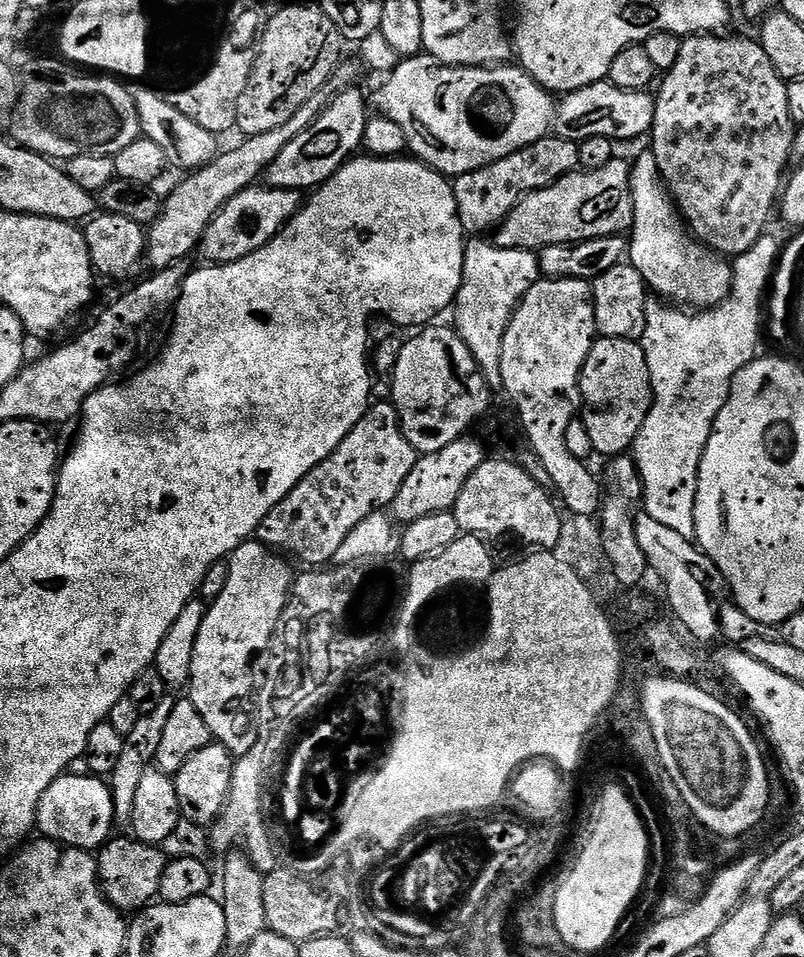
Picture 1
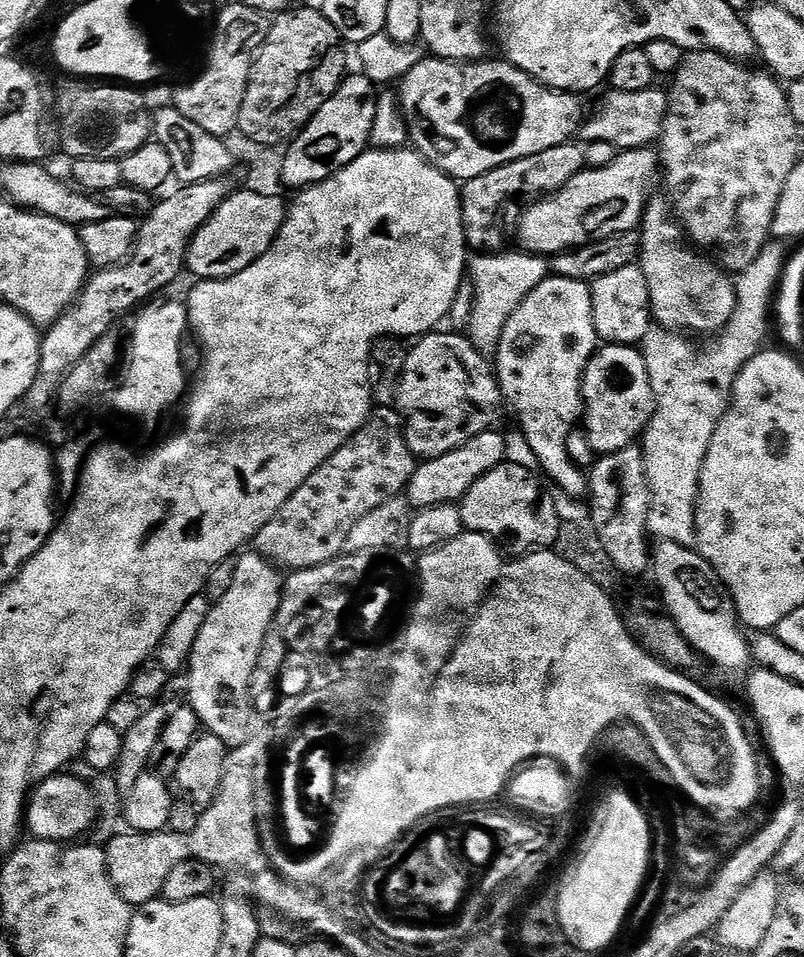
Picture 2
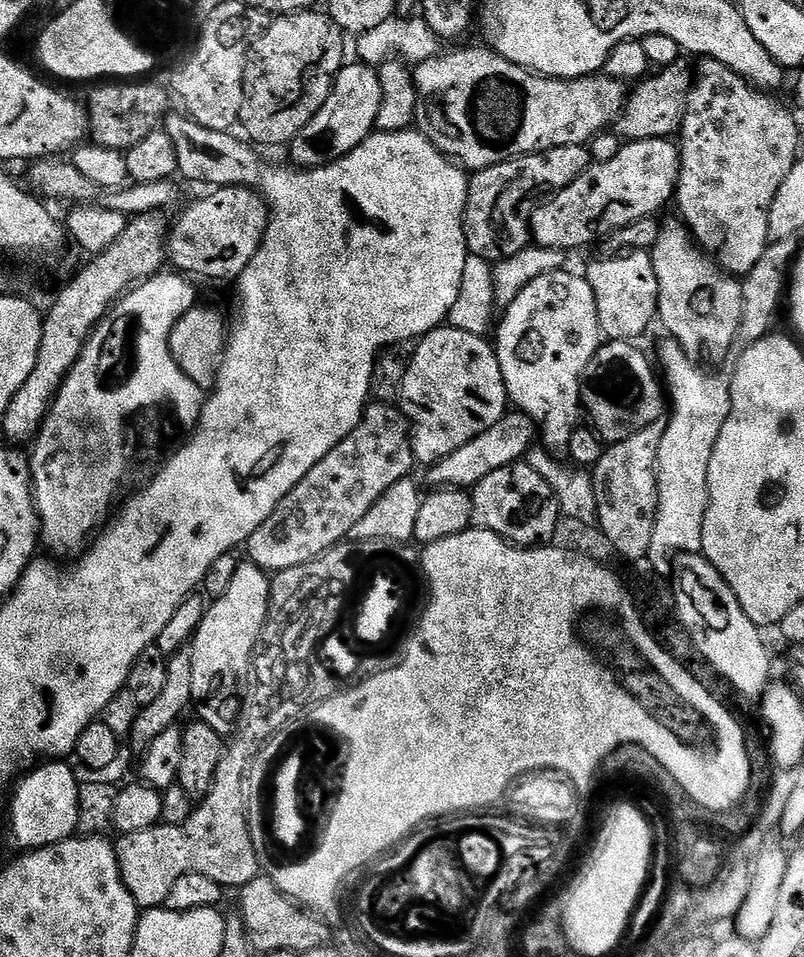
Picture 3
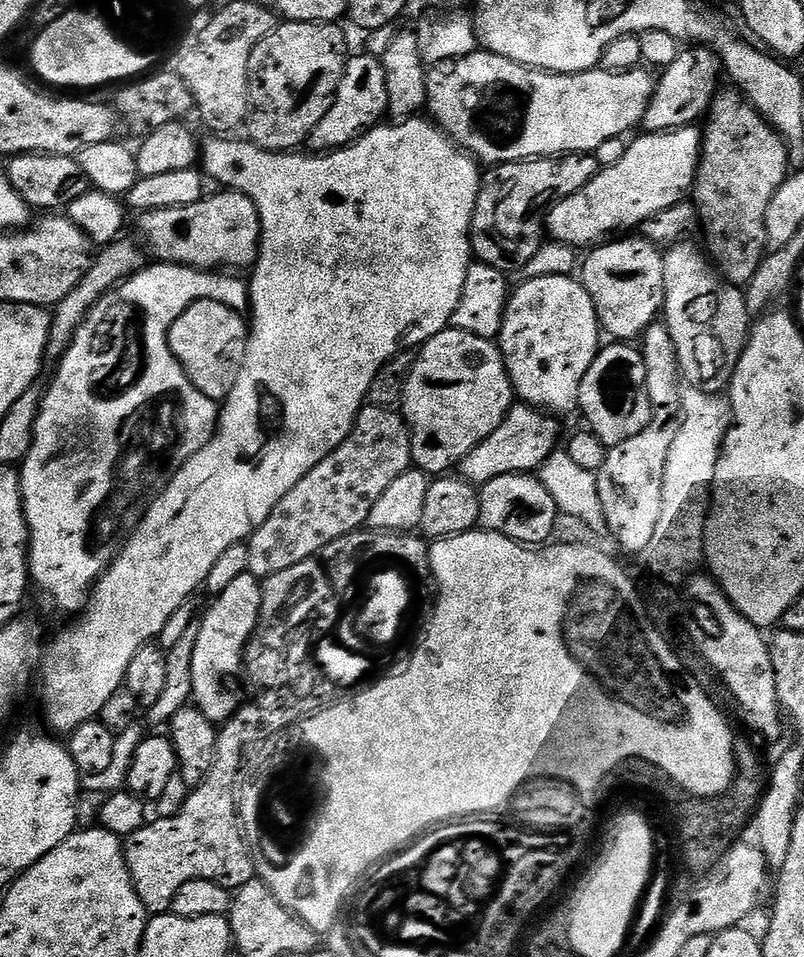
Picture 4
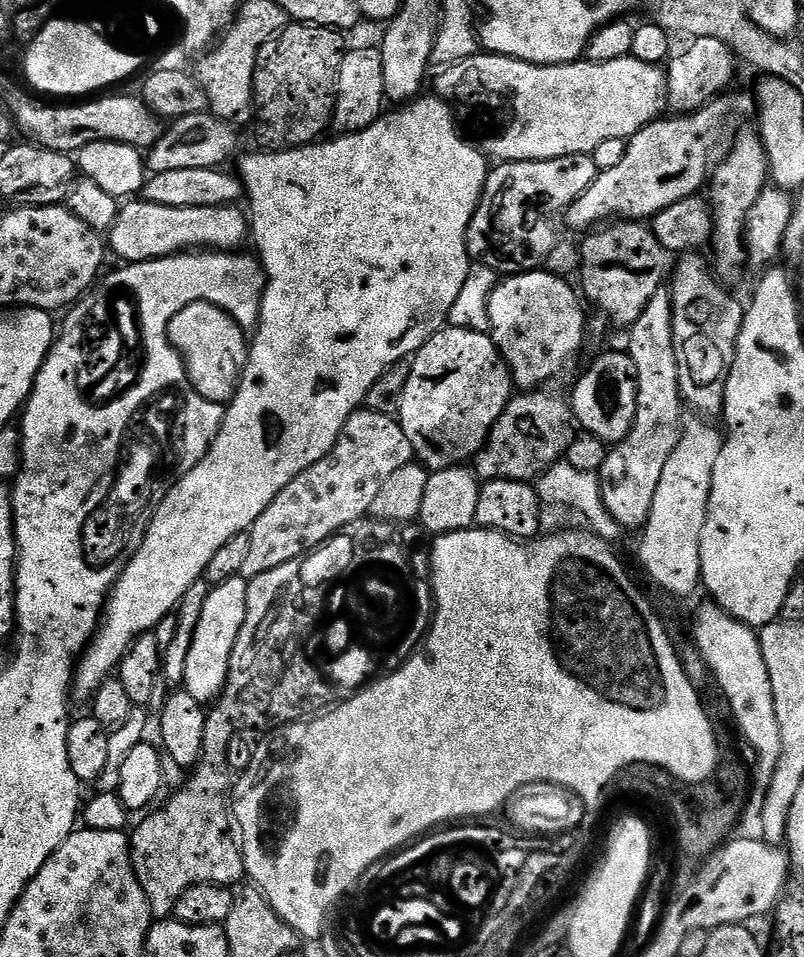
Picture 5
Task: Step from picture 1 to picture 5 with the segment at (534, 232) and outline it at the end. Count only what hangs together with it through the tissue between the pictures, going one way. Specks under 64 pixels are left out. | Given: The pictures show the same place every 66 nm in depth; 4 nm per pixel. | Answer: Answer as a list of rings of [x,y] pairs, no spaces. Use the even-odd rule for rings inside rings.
[[[744,92],[738,93],[737,96],[732,95],[725,94],[697,112],[673,115],[671,117],[673,120],[658,118],[651,124],[647,124],[641,132],[634,134],[631,140],[627,141],[626,158],[622,158],[622,162],[618,162],[618,166],[614,166],[614,170],[597,171],[594,182],[590,182],[588,189],[568,207],[567,227],[592,230],[615,220],[644,222],[658,215],[662,210],[666,210],[666,206],[674,206],[674,202],[678,202],[682,198],[697,195],[701,191],[700,187],[703,184],[705,187],[709,183],[710,169],[714,164],[712,155],[715,154],[716,147],[719,146],[728,124],[734,123],[739,116],[748,116],[751,112],[753,115],[757,111],[757,101],[749,93],[749,97]]]

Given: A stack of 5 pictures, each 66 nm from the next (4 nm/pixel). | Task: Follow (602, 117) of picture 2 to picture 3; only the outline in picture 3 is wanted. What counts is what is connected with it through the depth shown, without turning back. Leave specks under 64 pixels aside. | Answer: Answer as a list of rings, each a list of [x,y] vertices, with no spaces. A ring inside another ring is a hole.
[[[687,59],[676,60],[668,68],[661,68],[655,74],[641,79],[631,89],[630,95],[625,99],[624,108],[618,117],[618,132],[625,141],[633,140],[662,140],[671,137],[680,125],[684,113],[684,100],[688,90],[692,87],[694,79],[693,69],[688,68]]]

